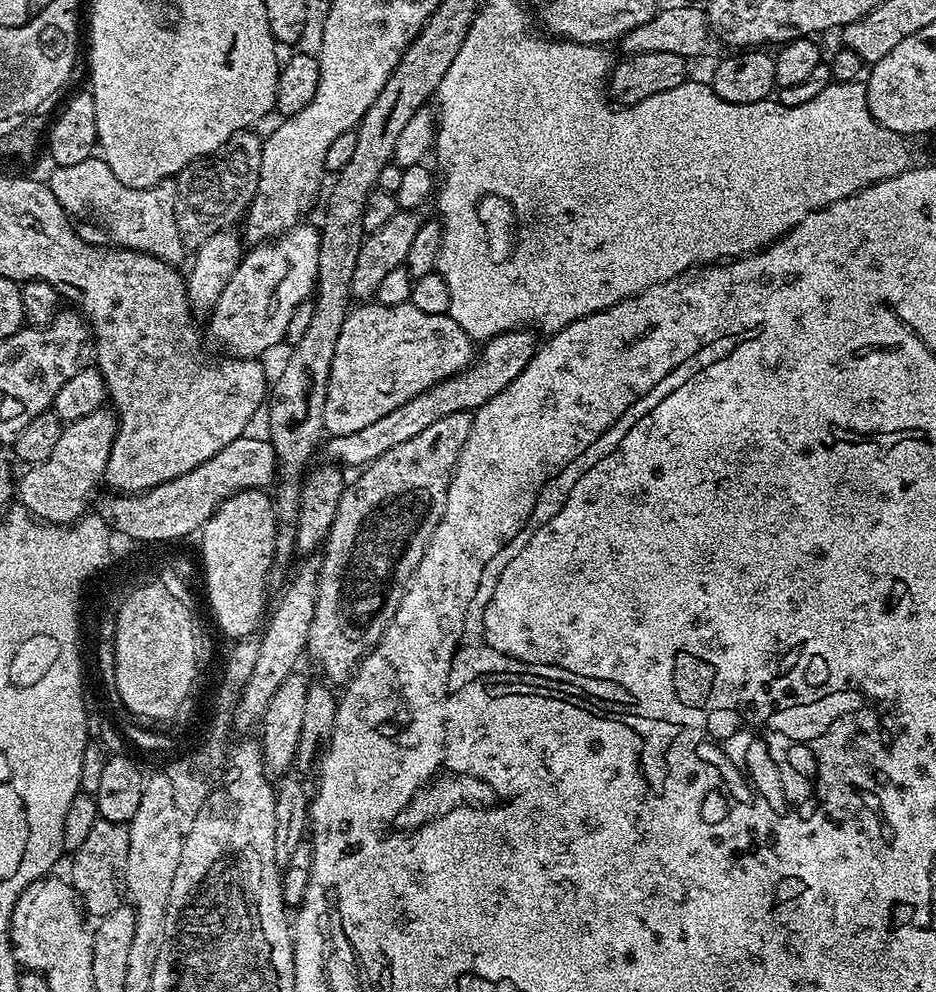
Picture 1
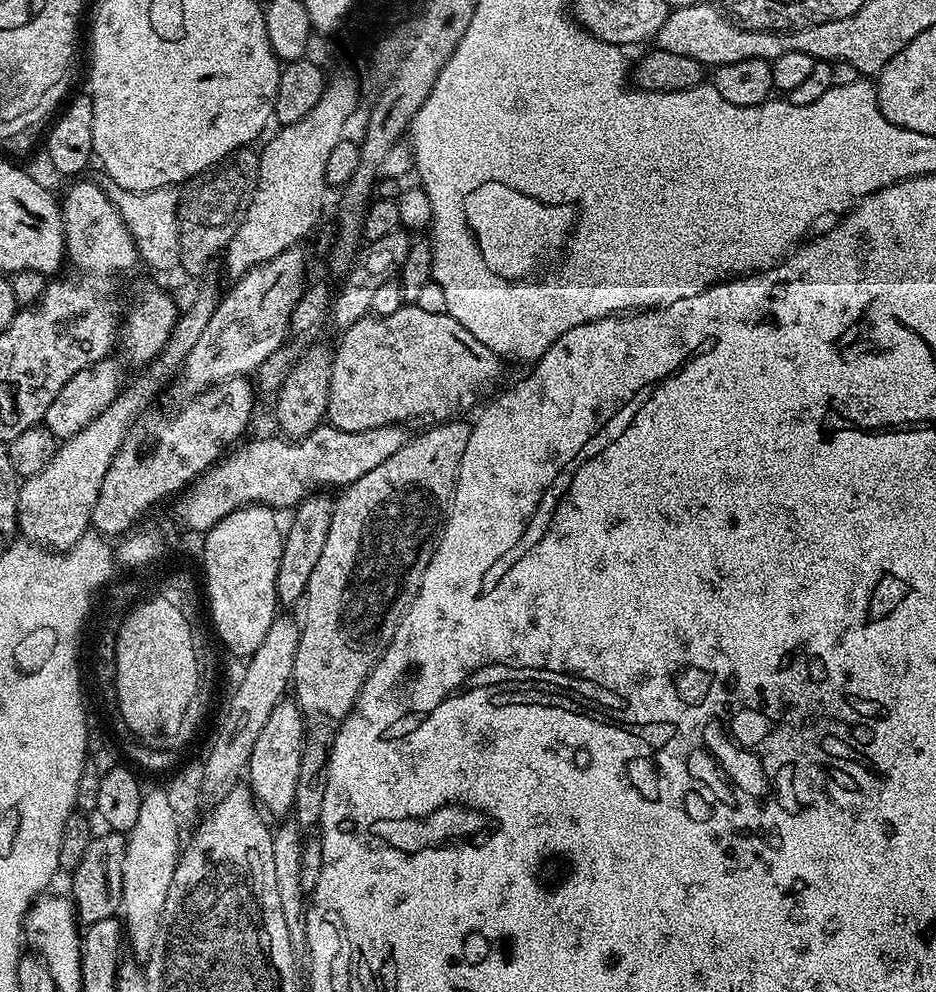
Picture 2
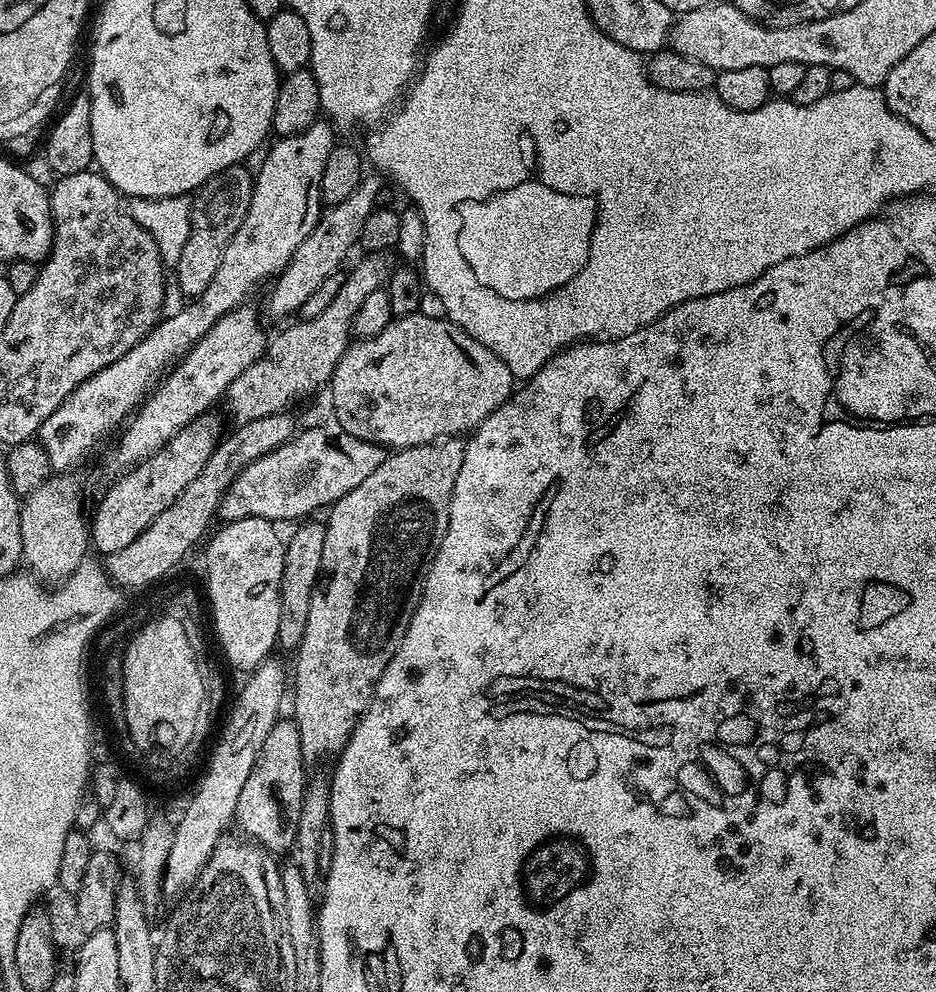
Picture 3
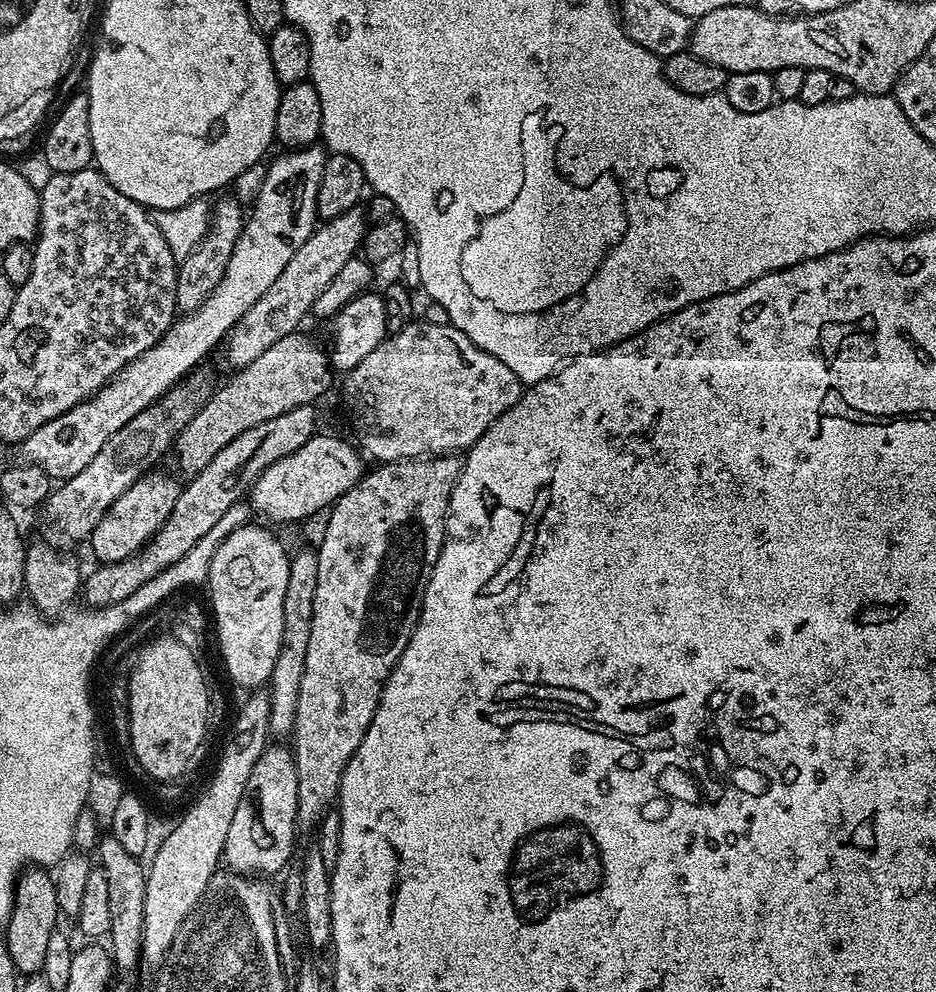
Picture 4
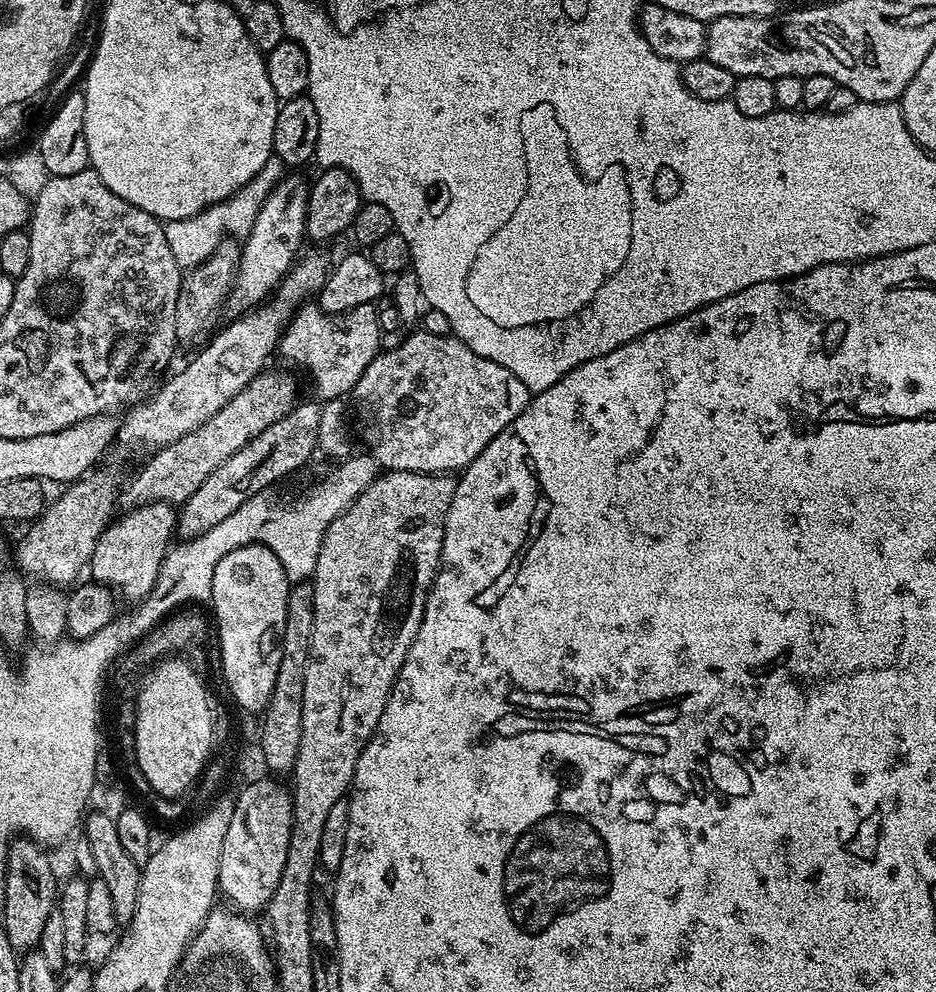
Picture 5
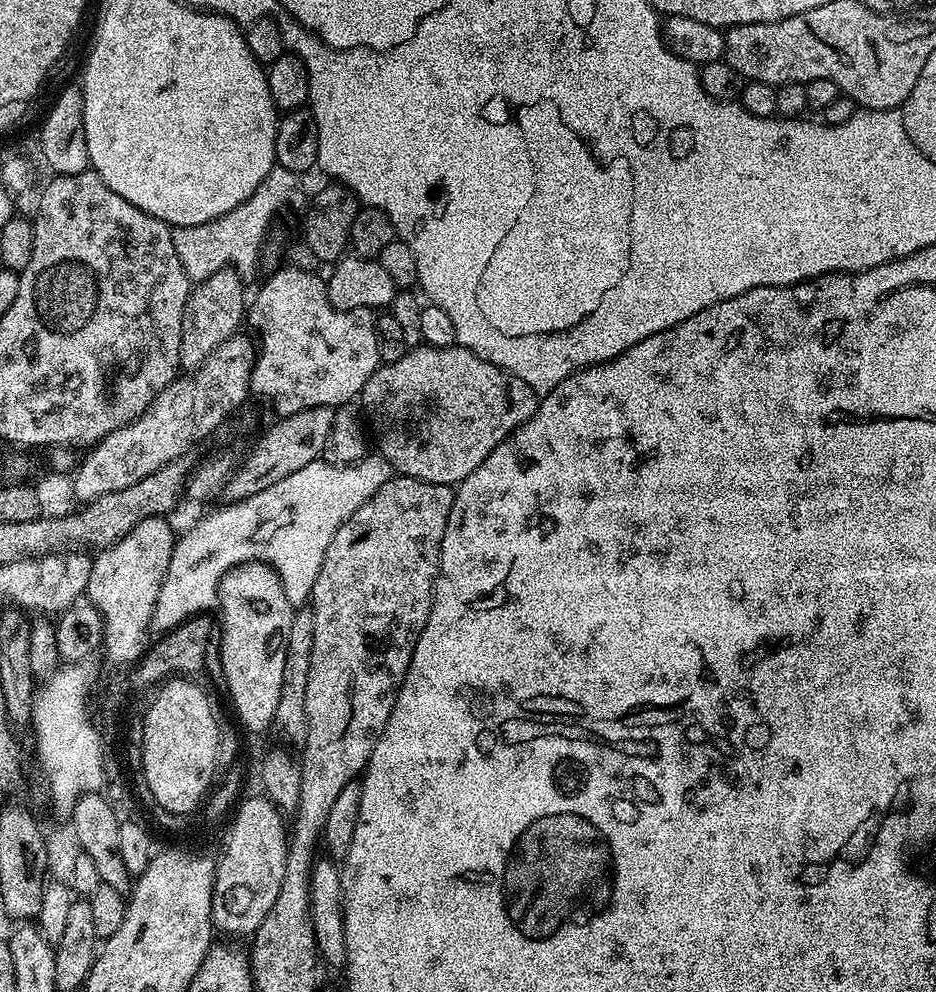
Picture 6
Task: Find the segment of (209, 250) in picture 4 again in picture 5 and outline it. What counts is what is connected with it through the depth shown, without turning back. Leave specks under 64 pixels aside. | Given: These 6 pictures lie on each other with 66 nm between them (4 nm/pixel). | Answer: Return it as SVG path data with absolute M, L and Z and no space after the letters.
M235 239L223 240L218 250L214 250L214 254L206 258L206 262L183 273L178 294L178 310L174 310L176 338L181 345L199 345L200 336L207 337L217 327L216 311L219 308L221 311L227 305L228 295L236 283L236 269L240 267L240 249L241 245Z

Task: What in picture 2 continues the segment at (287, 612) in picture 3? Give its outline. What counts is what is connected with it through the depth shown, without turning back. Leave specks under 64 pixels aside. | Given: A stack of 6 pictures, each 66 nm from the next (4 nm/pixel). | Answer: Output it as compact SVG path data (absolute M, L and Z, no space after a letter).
M317 490L307 496L291 513L292 525L289 528L287 525L283 533L284 549L278 562L276 579L276 594L281 605L301 603L310 582L310 574L314 574L314 566L318 566L318 558L322 558L322 549L326 547L326 534L330 534L330 518L333 514L333 497L324 490Z

